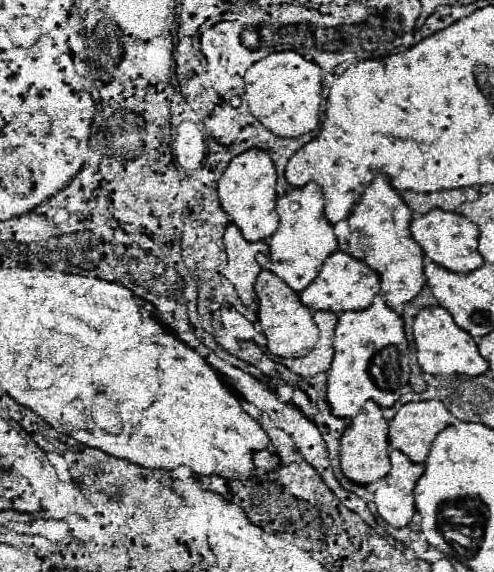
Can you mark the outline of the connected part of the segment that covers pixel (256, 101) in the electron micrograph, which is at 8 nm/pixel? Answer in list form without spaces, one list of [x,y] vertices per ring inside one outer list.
[[[285,50],[255,62],[245,76],[245,98],[249,114],[261,122],[271,134],[281,138],[297,138],[319,126],[319,94],[323,72],[317,64],[307,62],[301,54]]]

